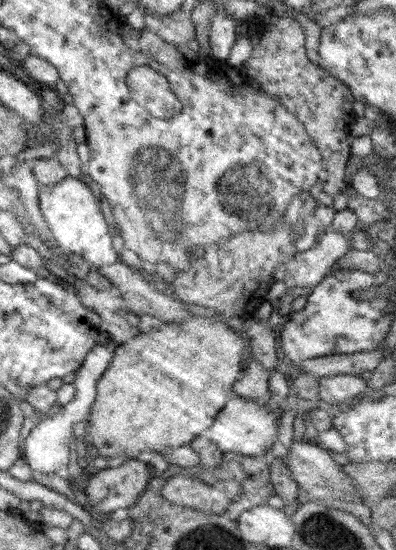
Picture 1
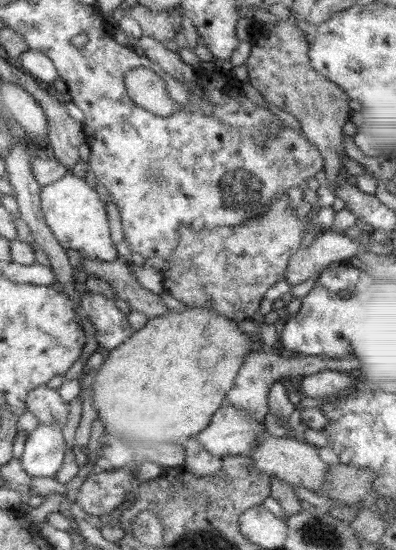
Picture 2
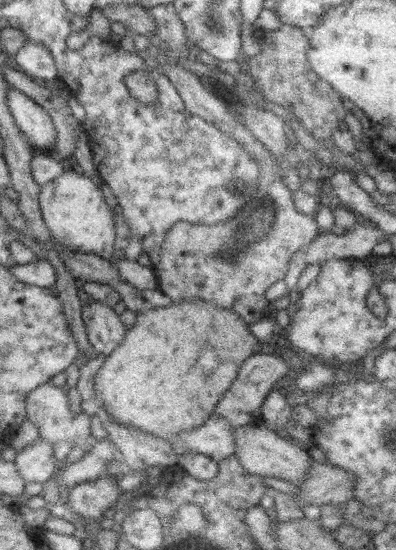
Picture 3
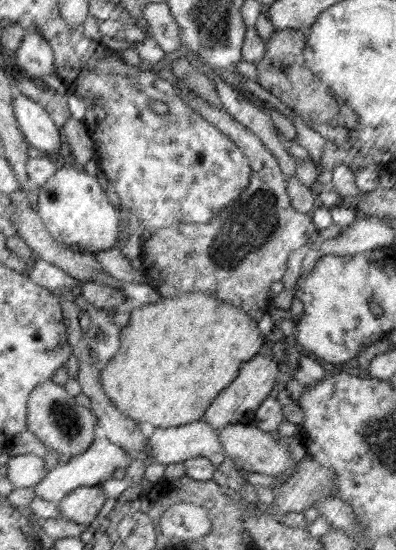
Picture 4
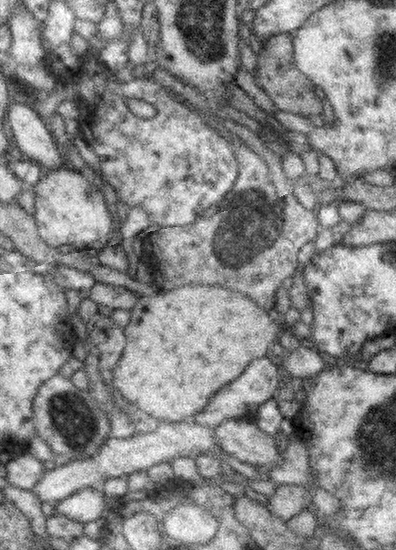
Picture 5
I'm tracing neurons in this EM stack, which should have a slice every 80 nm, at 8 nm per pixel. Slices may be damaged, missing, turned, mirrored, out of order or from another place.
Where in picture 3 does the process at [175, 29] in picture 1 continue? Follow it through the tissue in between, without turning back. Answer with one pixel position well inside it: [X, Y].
[136, 19]

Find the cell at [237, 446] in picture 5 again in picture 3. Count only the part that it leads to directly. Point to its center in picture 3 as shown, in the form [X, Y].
[265, 454]

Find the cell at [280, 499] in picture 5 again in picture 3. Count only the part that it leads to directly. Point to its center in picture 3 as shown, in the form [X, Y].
[324, 485]

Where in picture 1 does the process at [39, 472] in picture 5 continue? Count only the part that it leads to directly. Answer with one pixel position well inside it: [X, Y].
[47, 445]

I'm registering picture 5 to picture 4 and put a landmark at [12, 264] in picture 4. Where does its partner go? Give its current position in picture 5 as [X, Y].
[4, 267]

